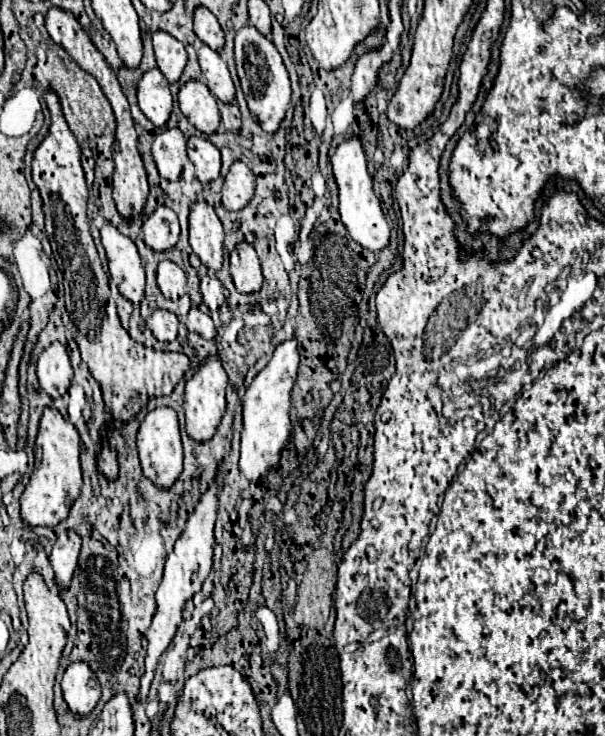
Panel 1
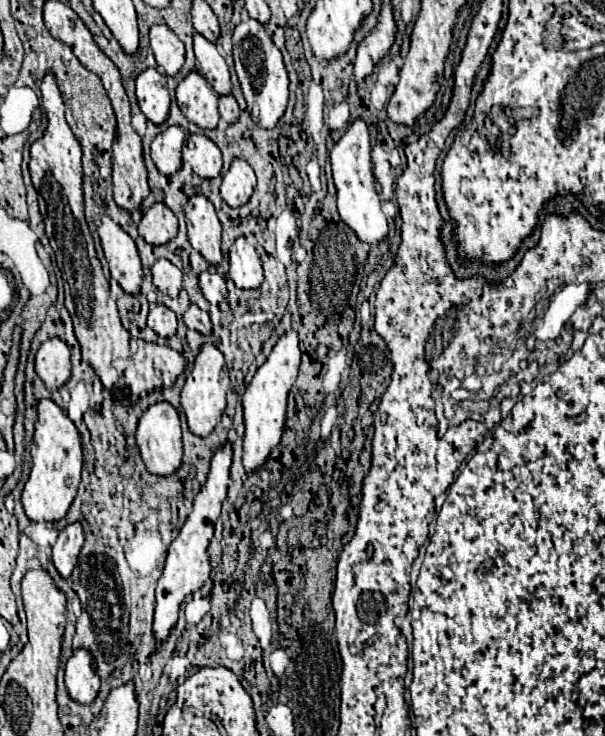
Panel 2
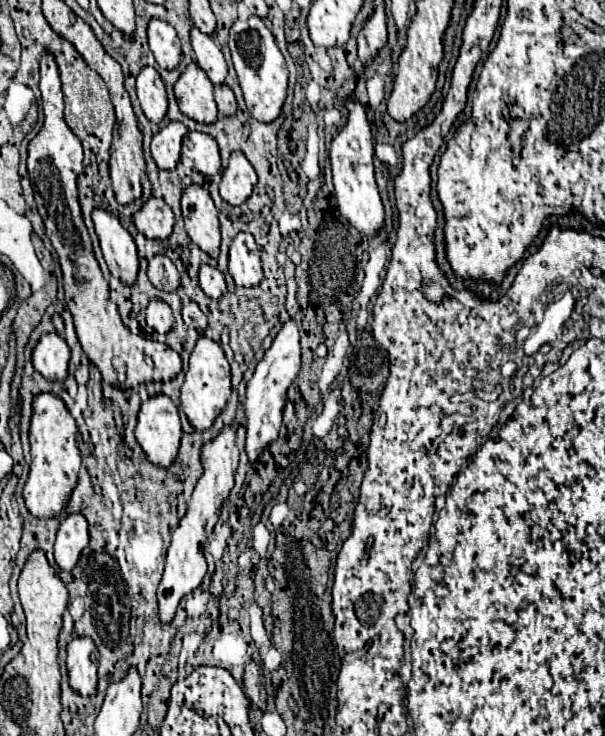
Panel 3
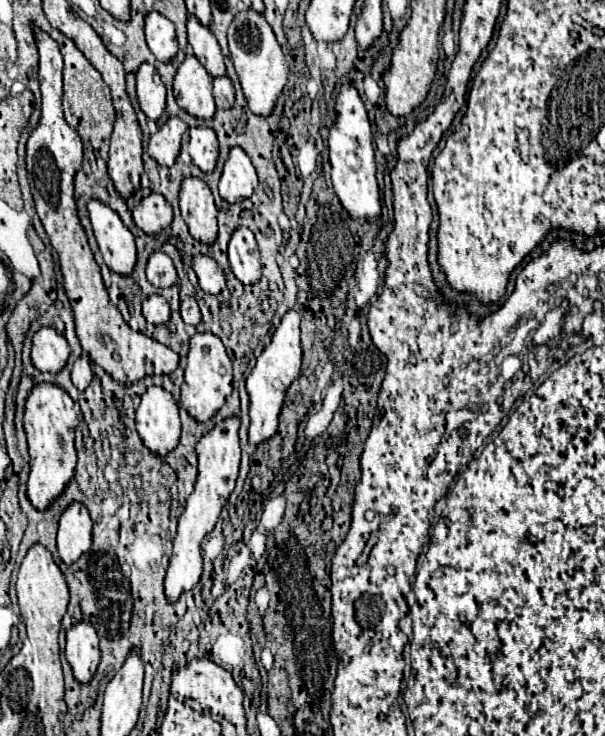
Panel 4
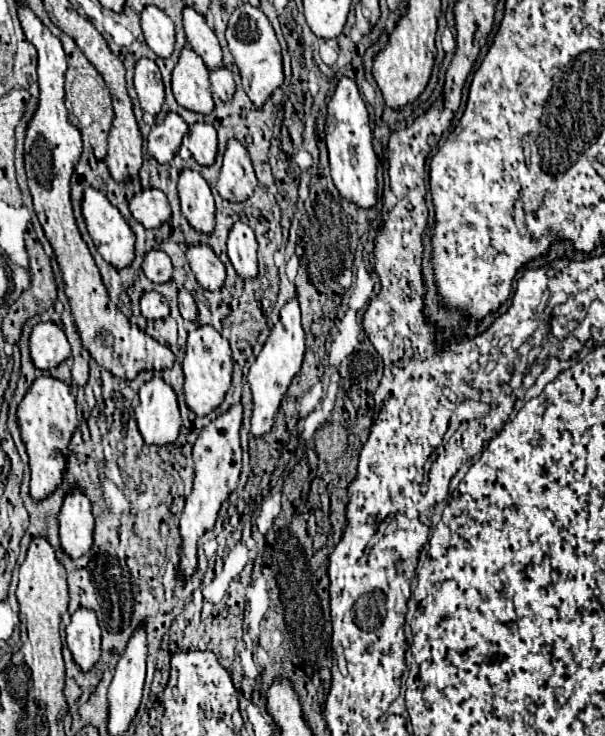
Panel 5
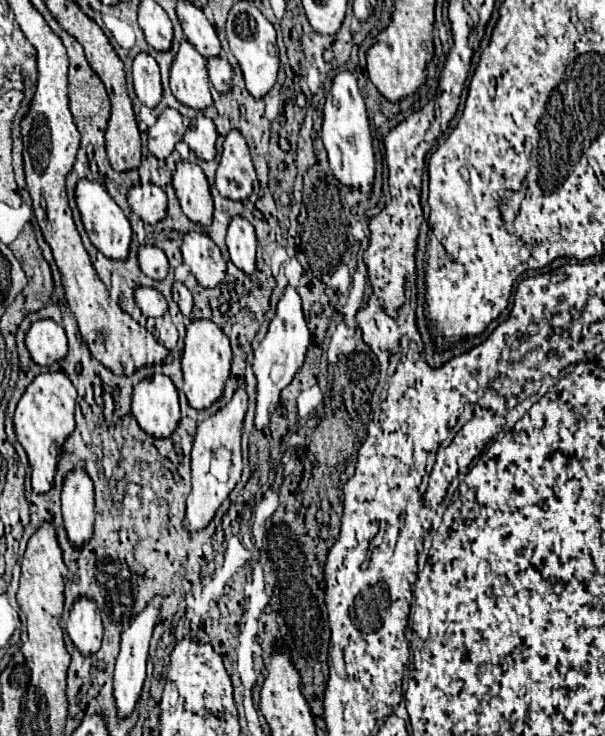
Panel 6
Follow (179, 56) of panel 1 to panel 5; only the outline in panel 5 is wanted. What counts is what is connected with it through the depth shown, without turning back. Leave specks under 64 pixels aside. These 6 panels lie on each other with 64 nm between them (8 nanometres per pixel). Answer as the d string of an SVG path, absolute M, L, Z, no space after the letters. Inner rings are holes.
M148 4L140 14L140 26L150 50L166 58L174 50L174 22L156 6Z

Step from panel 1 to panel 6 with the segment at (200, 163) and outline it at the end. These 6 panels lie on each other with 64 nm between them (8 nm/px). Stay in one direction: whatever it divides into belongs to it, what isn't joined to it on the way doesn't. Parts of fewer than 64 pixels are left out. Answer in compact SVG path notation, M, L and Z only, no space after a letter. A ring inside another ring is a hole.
M198 116L196 120L192 120L190 130L186 130L184 134L184 142L202 160L212 160L216 156L216 138L216 126L206 116Z

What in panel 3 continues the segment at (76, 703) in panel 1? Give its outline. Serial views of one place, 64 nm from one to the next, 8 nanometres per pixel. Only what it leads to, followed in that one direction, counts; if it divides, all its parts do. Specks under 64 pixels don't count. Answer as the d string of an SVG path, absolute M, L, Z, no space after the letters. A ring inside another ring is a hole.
M76 636L68 644L68 674L70 686L82 696L96 692L96 670L98 670L98 652L90 636Z

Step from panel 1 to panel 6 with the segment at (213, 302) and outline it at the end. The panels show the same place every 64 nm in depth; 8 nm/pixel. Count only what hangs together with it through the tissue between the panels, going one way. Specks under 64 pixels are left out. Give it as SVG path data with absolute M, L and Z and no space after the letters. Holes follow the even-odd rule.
M186 232L182 238L182 258L200 286L214 288L226 276L226 262L206 232Z

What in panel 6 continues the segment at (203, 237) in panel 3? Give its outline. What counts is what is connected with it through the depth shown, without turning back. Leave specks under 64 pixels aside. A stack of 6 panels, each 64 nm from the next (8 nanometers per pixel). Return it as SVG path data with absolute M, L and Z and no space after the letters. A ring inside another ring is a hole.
M180 160L172 176L172 186L180 200L182 212L192 222L198 222L204 226L212 222L212 210L214 210L212 196L210 196L206 174L198 164Z

